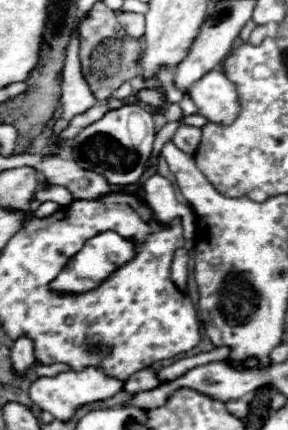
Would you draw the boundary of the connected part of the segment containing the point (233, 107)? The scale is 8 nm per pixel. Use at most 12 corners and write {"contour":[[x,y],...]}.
{"contour":[[221,71],[189,93],[199,115],[229,125],[239,115],[237,89]]}

